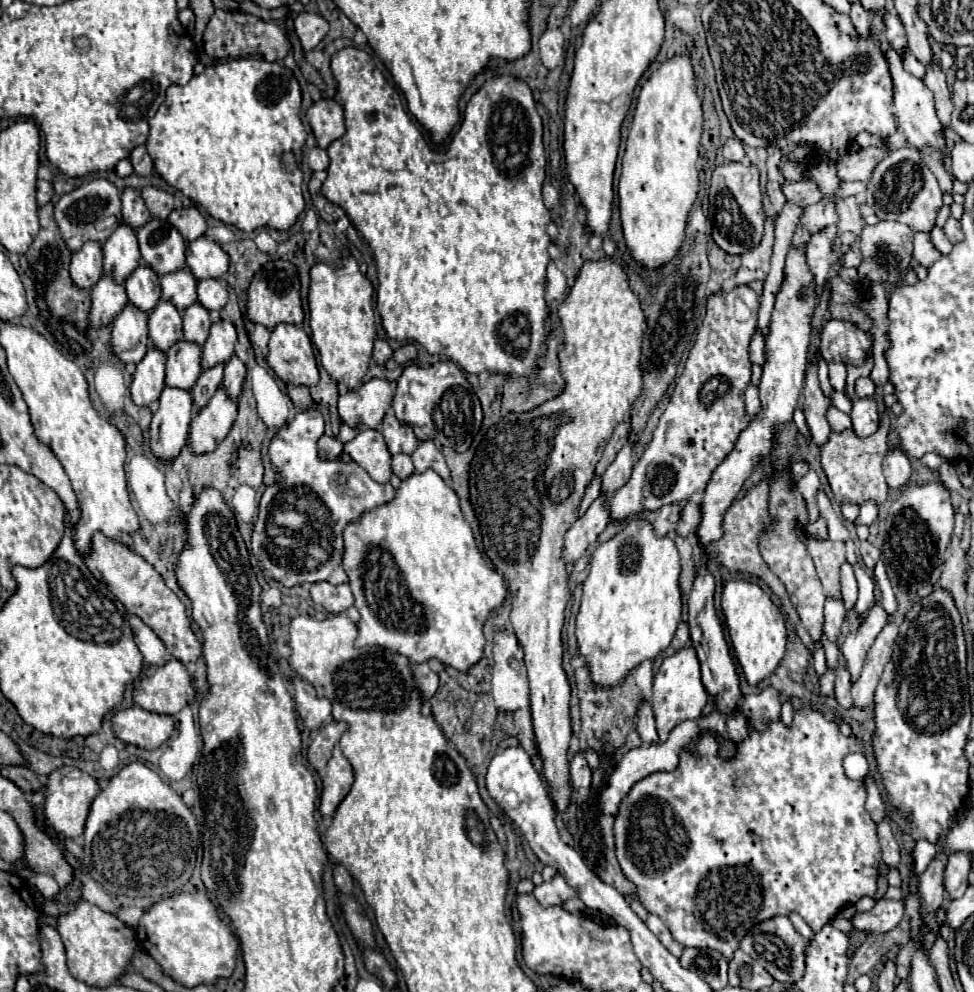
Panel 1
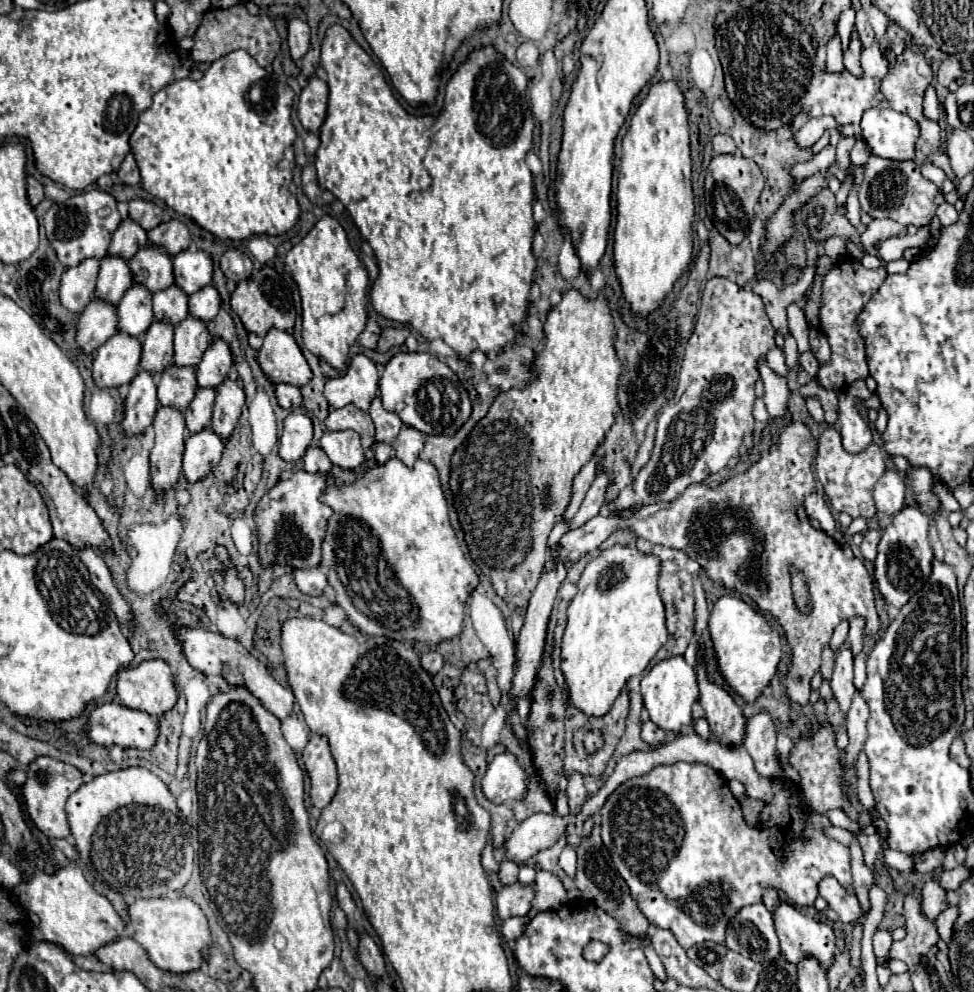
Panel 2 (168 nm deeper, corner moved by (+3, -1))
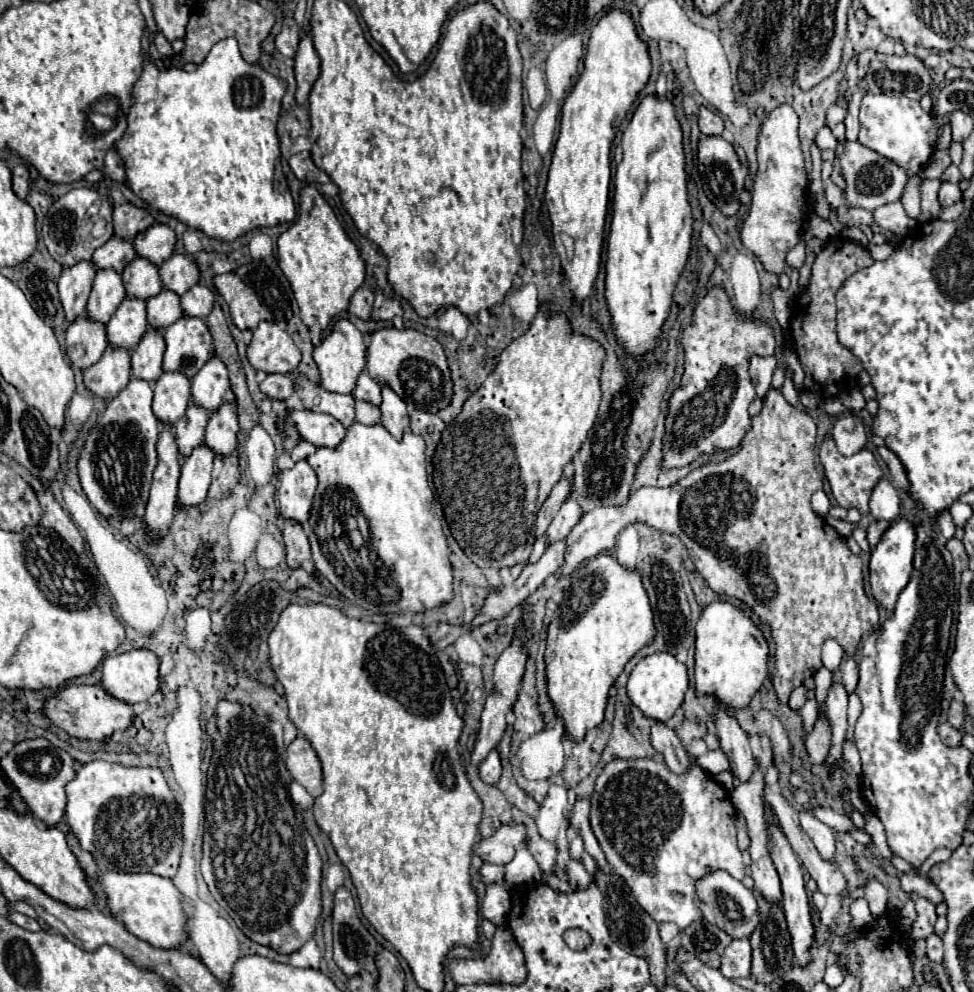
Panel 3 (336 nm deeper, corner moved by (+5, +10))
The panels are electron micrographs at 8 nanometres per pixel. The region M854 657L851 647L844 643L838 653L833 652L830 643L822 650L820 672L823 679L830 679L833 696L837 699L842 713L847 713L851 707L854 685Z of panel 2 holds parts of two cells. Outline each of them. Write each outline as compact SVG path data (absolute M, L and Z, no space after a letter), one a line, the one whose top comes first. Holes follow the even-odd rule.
M828 643L822 650L820 672L823 676L823 679L830 679L831 675L833 675L835 659L836 652L833 652L830 643Z
M844 643L836 653L834 671L830 678L833 696L837 699L842 713L849 711L856 691L854 685L854 657L851 647L848 646L848 643Z

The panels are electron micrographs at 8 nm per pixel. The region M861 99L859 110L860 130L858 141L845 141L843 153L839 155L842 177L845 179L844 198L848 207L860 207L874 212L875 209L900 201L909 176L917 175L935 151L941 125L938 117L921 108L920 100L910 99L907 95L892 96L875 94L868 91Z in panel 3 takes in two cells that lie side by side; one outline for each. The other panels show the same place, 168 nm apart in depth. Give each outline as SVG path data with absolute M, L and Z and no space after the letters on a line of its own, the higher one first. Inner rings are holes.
M866 91L862 98L858 142L899 165L908 176L917 175L935 151L941 131L940 122L937 126L938 117L924 111L920 100L910 99L907 95L892 96Z
M845 141L843 153L839 155L842 177L845 179L844 198L848 207L860 207L874 212L875 209L900 201L909 176L904 169L891 161L861 145L858 141Z

